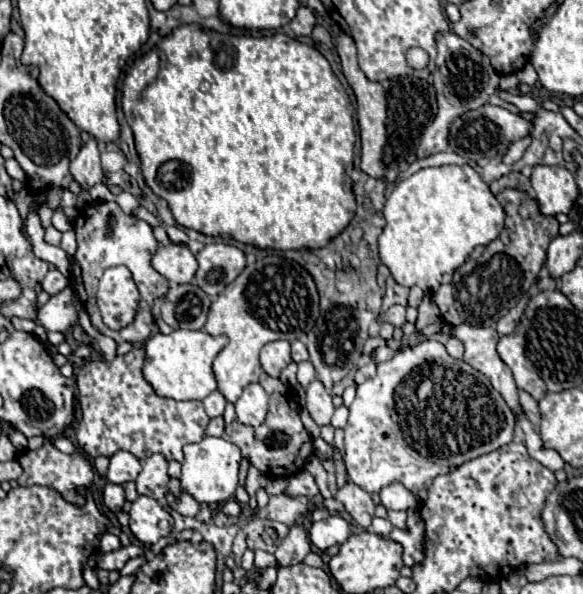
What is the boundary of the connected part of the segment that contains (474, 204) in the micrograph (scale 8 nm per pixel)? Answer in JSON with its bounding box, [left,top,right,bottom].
[379,164,505,292]

